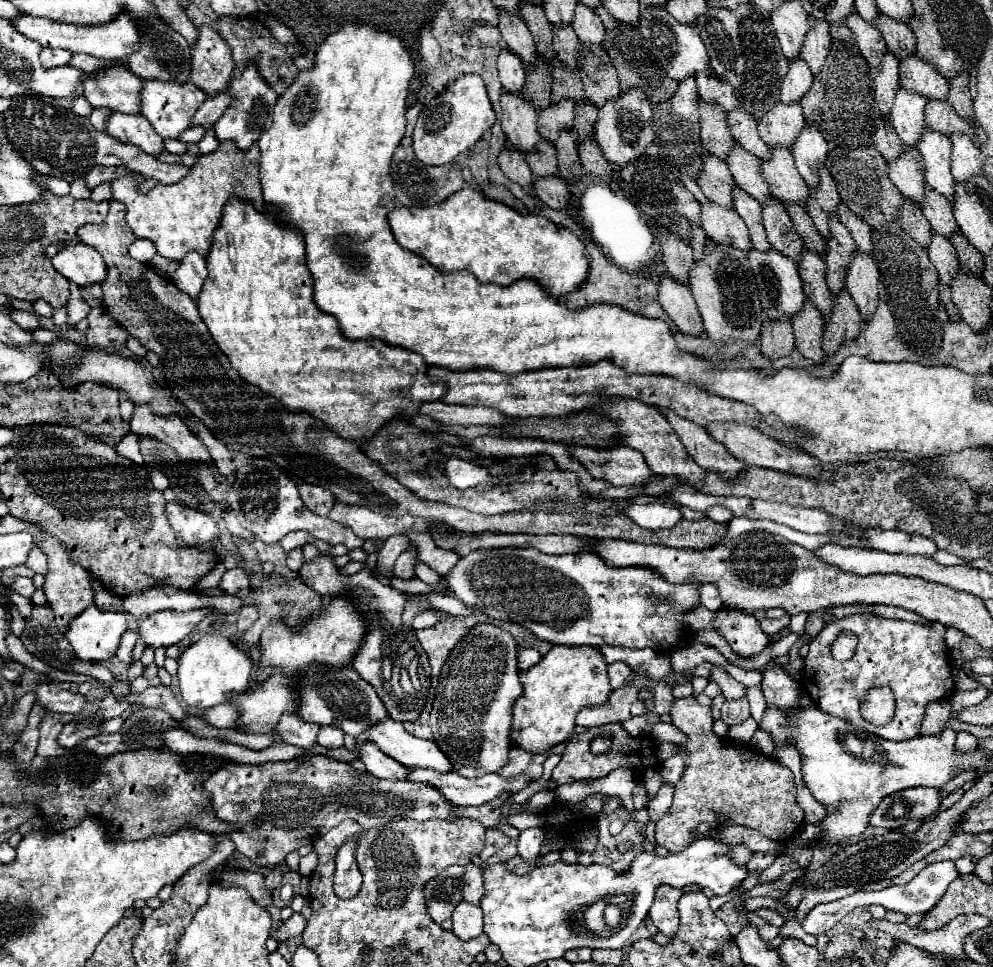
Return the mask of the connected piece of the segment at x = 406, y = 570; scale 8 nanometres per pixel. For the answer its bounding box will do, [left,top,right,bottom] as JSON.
[394,547,418,579]

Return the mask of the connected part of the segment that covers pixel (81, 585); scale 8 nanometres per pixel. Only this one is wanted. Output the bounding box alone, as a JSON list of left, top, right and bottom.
[30,523,94,635]

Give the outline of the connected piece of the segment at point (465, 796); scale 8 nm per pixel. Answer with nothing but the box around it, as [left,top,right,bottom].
[408,769,536,805]

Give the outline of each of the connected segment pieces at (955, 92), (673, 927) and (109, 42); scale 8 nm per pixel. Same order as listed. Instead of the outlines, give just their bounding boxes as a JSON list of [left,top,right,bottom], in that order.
[[948,73,976,123],[650,885,682,937],[10,13,138,59]]

